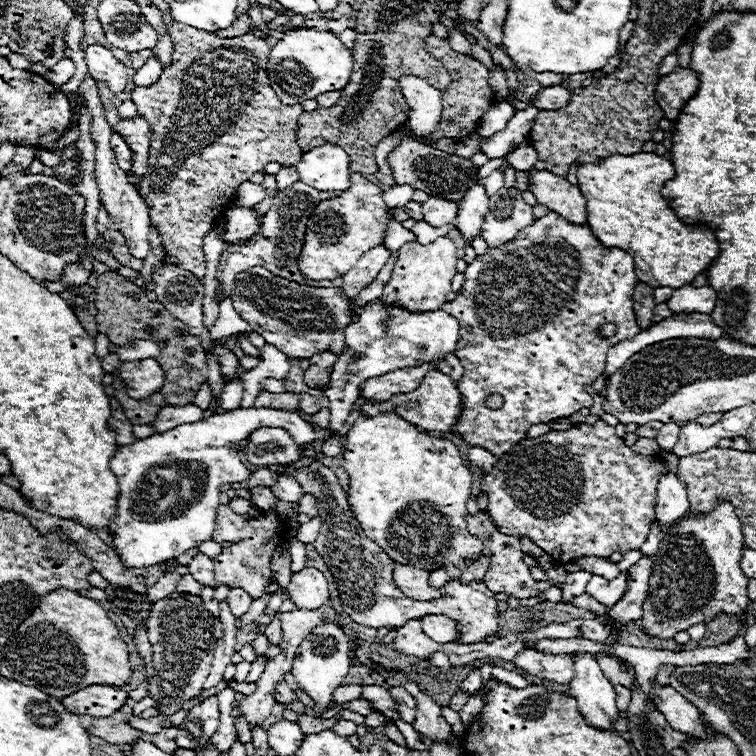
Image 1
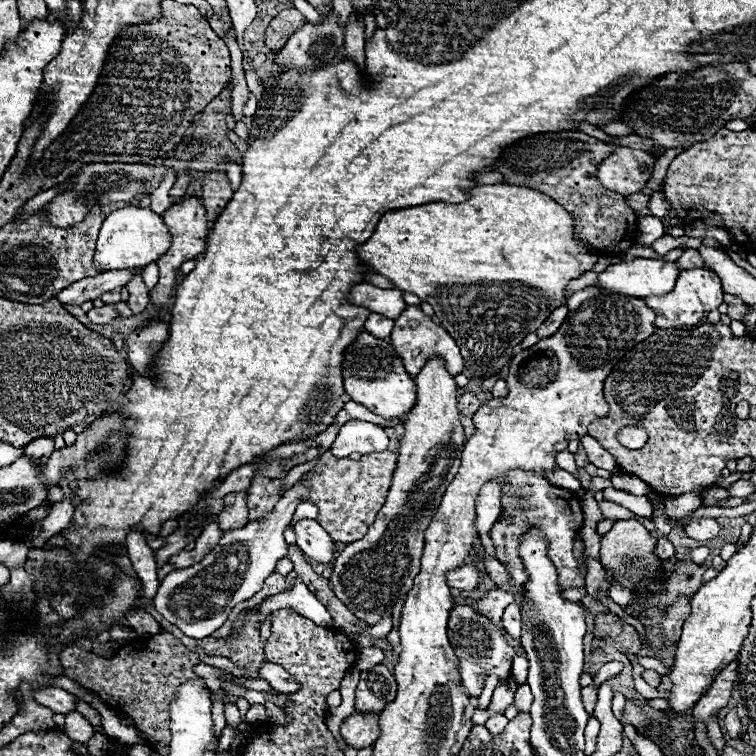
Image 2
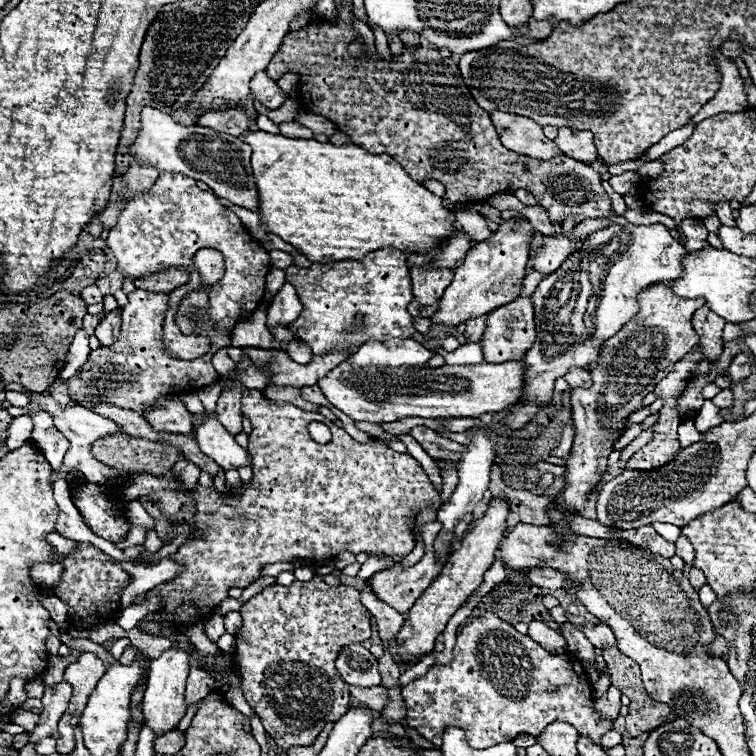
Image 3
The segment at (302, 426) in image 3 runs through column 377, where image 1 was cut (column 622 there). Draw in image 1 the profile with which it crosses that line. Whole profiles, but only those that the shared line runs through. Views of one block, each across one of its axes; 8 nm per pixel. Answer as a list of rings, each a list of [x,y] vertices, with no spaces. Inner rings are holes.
[[[598,420],[592,426],[576,424],[570,430],[550,430],[538,438],[520,440],[482,476],[482,492],[488,496],[488,514],[500,532],[516,538],[524,534],[558,564],[566,564],[580,556],[608,558],[612,552],[638,550],[654,520],[656,486],[662,474],[668,474],[668,470],[660,458],[632,452],[616,436],[614,426]]]

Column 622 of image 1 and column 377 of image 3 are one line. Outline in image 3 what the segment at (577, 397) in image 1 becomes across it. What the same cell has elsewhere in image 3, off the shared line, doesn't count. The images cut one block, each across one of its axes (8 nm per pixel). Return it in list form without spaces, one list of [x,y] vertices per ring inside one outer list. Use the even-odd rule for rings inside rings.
[[[382,248],[370,252],[362,260],[344,260],[318,264],[310,268],[290,266],[285,269],[286,280],[296,288],[304,310],[298,320],[290,324],[296,338],[304,340],[316,356],[334,348],[358,348],[368,340],[410,338],[416,330],[406,306],[414,300],[410,292],[410,274],[404,252],[396,248]],[[356,314],[362,314],[364,326],[354,328]]]

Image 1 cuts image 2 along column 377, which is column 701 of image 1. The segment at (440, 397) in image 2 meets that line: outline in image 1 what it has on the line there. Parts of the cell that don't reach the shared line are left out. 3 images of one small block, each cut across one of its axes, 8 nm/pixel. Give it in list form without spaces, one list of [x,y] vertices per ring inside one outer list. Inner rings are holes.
[[[720,502],[718,508],[712,510],[708,516],[688,514],[674,528],[670,528],[664,534],[658,552],[654,554],[648,602],[644,604],[644,614],[640,618],[640,626],[644,634],[670,640],[674,638],[676,632],[688,630],[692,624],[710,622],[712,618],[716,618],[716,614],[740,616],[742,620],[748,618],[752,600],[748,598],[748,590],[746,590],[748,578],[740,570],[742,548],[744,548],[744,532],[734,514],[734,508],[728,502]]]

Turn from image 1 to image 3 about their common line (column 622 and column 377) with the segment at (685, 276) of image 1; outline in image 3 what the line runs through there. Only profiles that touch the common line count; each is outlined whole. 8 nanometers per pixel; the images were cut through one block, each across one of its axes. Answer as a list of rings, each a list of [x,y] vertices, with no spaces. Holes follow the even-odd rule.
[[[250,132],[246,136],[246,144],[252,146],[252,170],[254,170],[254,178],[258,184],[258,194],[260,194],[260,218],[268,224],[268,232],[280,236],[284,242],[292,244],[294,248],[298,248],[308,260],[312,262],[338,262],[338,260],[362,260],[368,252],[380,250],[380,248],[388,248],[394,246],[398,250],[404,250],[408,254],[426,254],[430,250],[436,250],[442,246],[442,240],[448,240],[450,236],[454,236],[456,228],[456,216],[450,208],[444,206],[442,198],[432,194],[430,190],[426,190],[422,184],[418,184],[416,180],[412,180],[406,170],[388,154],[368,154],[366,150],[354,146],[354,144],[344,144],[344,146],[334,146],[330,142],[318,142],[318,140],[304,140],[304,138],[284,138],[280,134],[268,134],[268,132]]]

